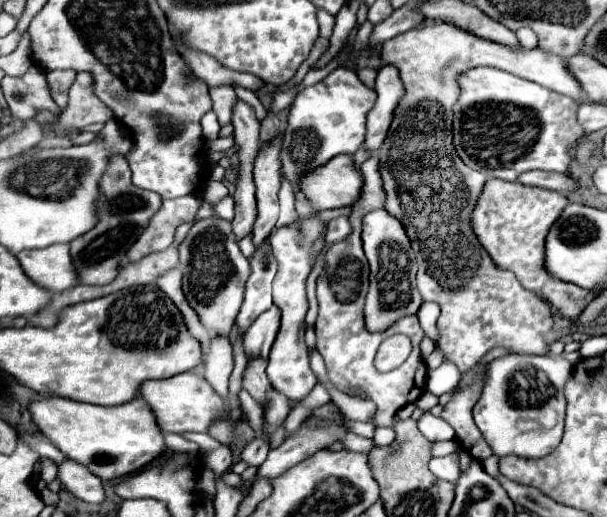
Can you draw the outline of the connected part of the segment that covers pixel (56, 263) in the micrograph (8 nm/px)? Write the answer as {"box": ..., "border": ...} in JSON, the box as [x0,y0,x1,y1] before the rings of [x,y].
{"box":[17,245,77,293],"border":[[[49,245],[45,249],[31,249],[21,251],[17,255],[19,265],[27,277],[49,289],[51,293],[65,291],[77,285],[77,275],[71,263],[69,245]]]}

